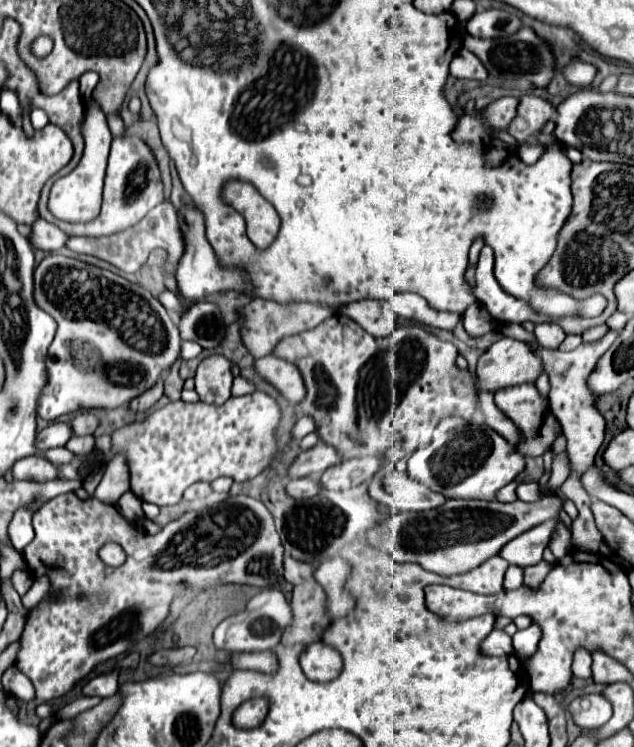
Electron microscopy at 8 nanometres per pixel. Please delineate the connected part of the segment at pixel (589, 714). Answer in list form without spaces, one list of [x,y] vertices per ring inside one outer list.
[[[601,694],[577,696],[569,702],[569,712],[583,730],[597,730],[611,718],[611,704]]]

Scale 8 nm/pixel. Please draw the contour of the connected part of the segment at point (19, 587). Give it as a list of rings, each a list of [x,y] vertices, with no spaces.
[[[15,572],[13,576],[13,586],[15,586],[15,590],[19,592],[19,596],[25,596],[25,592],[31,588],[31,584],[33,584],[33,580],[31,580],[31,572]]]

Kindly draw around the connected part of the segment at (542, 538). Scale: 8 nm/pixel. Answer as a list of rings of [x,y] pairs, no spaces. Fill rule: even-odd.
[[[555,516],[549,522],[543,522],[543,524],[535,526],[533,530],[527,530],[525,534],[513,538],[513,542],[505,544],[501,550],[501,556],[509,564],[515,564],[521,568],[527,568],[527,566],[541,562],[543,550],[549,544],[551,536],[555,534],[557,524],[561,524],[561,522],[563,522],[561,516]]]

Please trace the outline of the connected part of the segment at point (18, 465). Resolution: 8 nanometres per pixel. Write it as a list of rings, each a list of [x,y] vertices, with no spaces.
[[[23,458],[17,460],[13,466],[13,480],[35,480],[35,482],[47,482],[57,476],[57,470],[53,470],[51,462],[45,462],[45,458]]]

